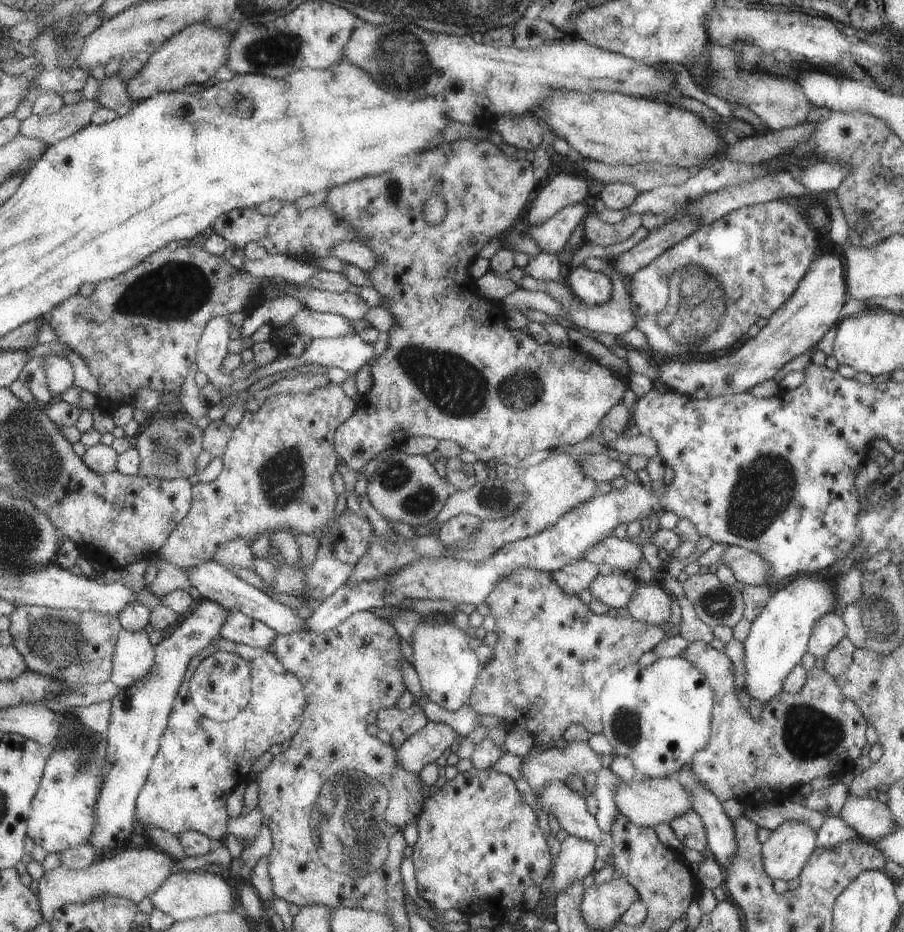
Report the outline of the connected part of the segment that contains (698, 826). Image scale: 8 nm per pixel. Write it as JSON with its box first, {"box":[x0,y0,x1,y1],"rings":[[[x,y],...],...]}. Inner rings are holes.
{"box":[669,809,708,854],"rings":[[[690,809],[688,812],[669,822],[678,840],[684,842],[687,848],[694,848],[703,854],[708,854],[707,832],[700,815]]]}

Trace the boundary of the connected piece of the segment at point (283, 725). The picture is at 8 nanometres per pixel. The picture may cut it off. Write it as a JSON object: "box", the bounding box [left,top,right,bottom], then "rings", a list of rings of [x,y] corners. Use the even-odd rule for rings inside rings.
{"box":[137,636,307,844],"rings":[[[218,636],[198,655],[194,656],[187,668],[183,684],[179,688],[174,702],[167,730],[162,736],[158,754],[152,763],[147,784],[140,791],[137,800],[137,818],[146,827],[160,827],[178,836],[186,831],[204,833],[215,844],[223,843],[224,836],[228,836],[227,822],[228,800],[232,800],[232,792],[240,788],[240,784],[251,778],[256,772],[256,764],[276,748],[276,744],[284,744],[291,739],[300,728],[307,698],[299,677],[287,670],[281,660],[270,649],[258,649],[248,645],[241,645],[224,637]],[[216,651],[226,651],[241,656],[249,666],[251,672],[250,702],[229,721],[213,721],[199,714],[189,695],[189,682],[196,672],[198,662]]]}

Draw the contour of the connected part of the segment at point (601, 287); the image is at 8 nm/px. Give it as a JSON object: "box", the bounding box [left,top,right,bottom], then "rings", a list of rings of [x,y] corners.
{"box":[567,265,614,305],"rings":[[[584,265],[572,269],[567,284],[574,296],[592,305],[604,305],[614,291],[614,285],[606,274],[588,270]]]}

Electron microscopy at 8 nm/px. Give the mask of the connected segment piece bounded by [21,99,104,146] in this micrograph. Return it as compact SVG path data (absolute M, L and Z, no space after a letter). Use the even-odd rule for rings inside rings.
M84 99L73 105L66 105L60 112L52 116L36 115L23 121L21 133L27 137L57 145L64 139L94 124L93 116L100 107L104 107L98 99Z

